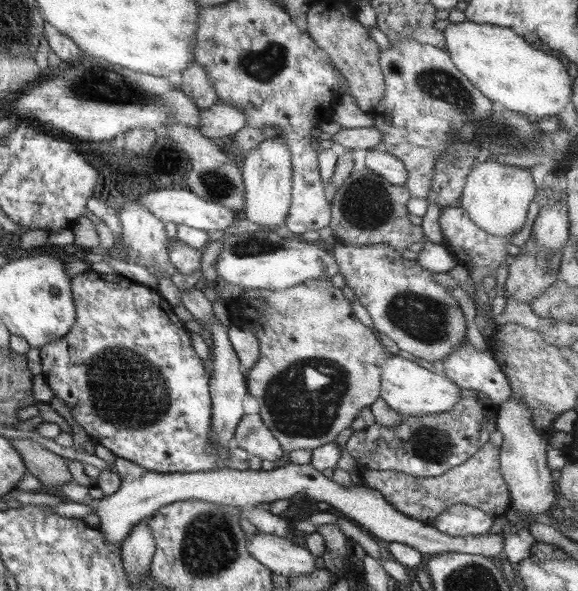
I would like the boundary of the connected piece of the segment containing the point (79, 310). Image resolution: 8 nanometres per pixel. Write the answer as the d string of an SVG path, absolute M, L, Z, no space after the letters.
M87 269L85 272L75 275L73 298L76 309L76 322L74 327L51 344L43 345L40 348L42 363L42 374L47 385L51 387L54 397L65 402L67 409L70 409L72 418L90 435L90 437L107 447L113 455L132 461L140 465L143 469L148 469L158 473L199 473L203 471L216 470L217 468L227 468L224 460L229 456L229 447L216 447L210 441L211 427L211 396L210 396L210 375L203 366L204 361L197 356L193 346L191 346L191 331L185 323L177 318L171 306L161 296L159 291L151 287L133 283L129 279L114 273L97 273Z

